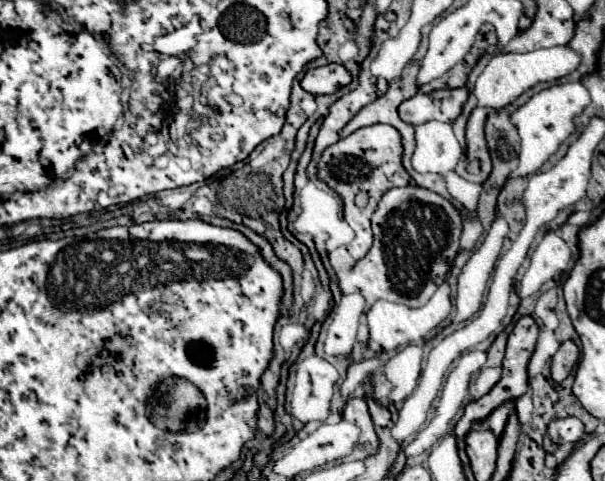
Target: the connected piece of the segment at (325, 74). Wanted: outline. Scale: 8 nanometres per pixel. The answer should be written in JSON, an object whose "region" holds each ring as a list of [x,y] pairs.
{"region":[[[329,63],[329,65],[323,65],[323,67],[309,69],[305,73],[305,77],[301,79],[301,87],[307,93],[313,93],[313,95],[335,93],[341,87],[345,87],[347,83],[351,83],[351,75],[339,63]]]}

